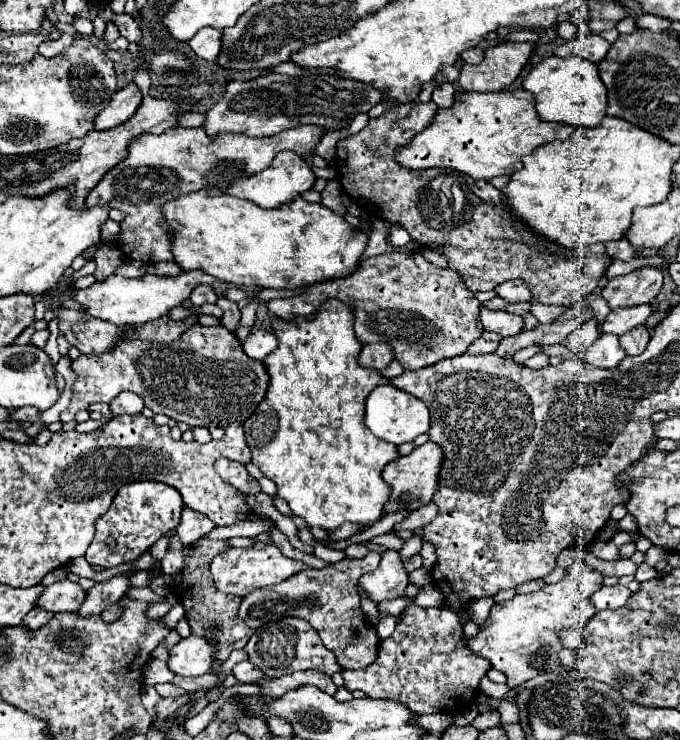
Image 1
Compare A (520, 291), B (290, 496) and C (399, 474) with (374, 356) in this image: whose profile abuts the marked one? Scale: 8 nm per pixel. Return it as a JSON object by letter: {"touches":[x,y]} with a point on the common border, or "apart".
{"A":"apart","B":{"touches":[363,365]},"C":"apart"}

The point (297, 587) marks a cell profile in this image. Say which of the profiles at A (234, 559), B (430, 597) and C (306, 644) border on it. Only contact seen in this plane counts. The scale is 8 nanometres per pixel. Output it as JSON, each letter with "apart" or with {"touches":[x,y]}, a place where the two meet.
{"A":{"touches":[275,583]},"B":"apart","C":{"touches":[315,632]}}

